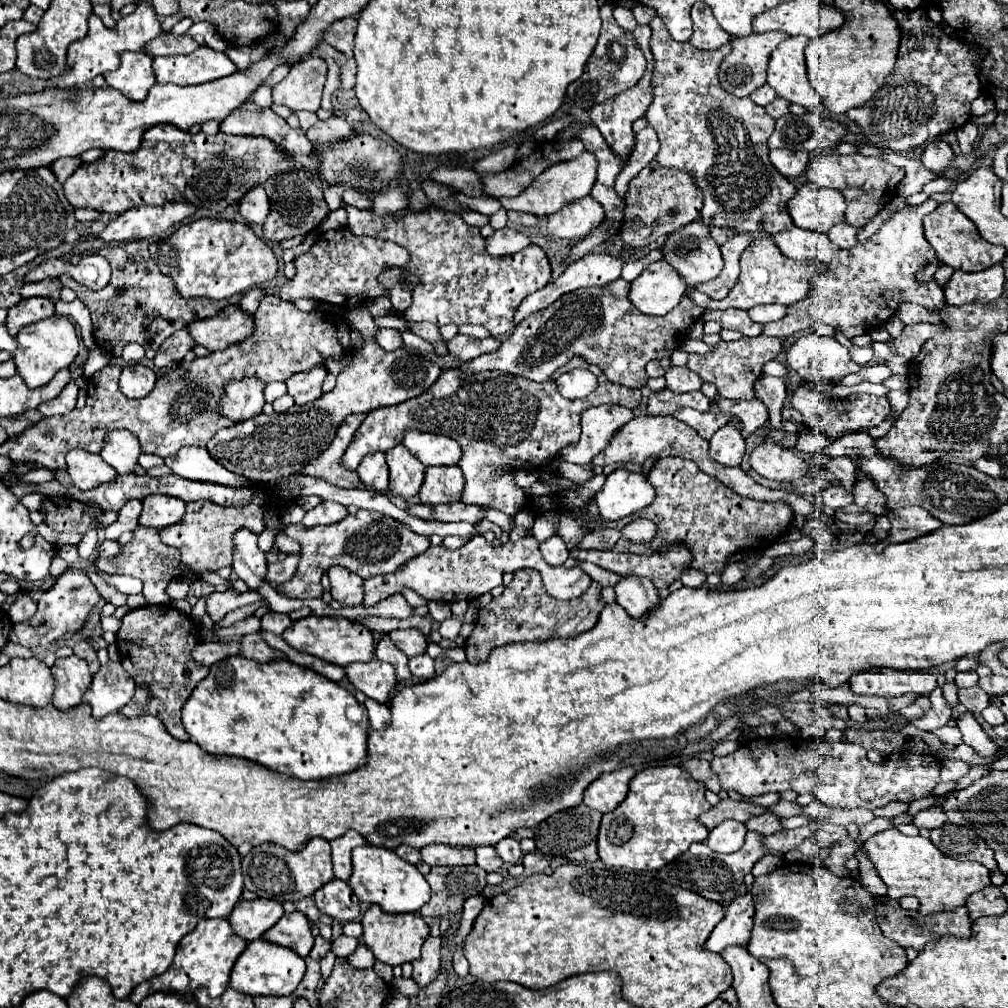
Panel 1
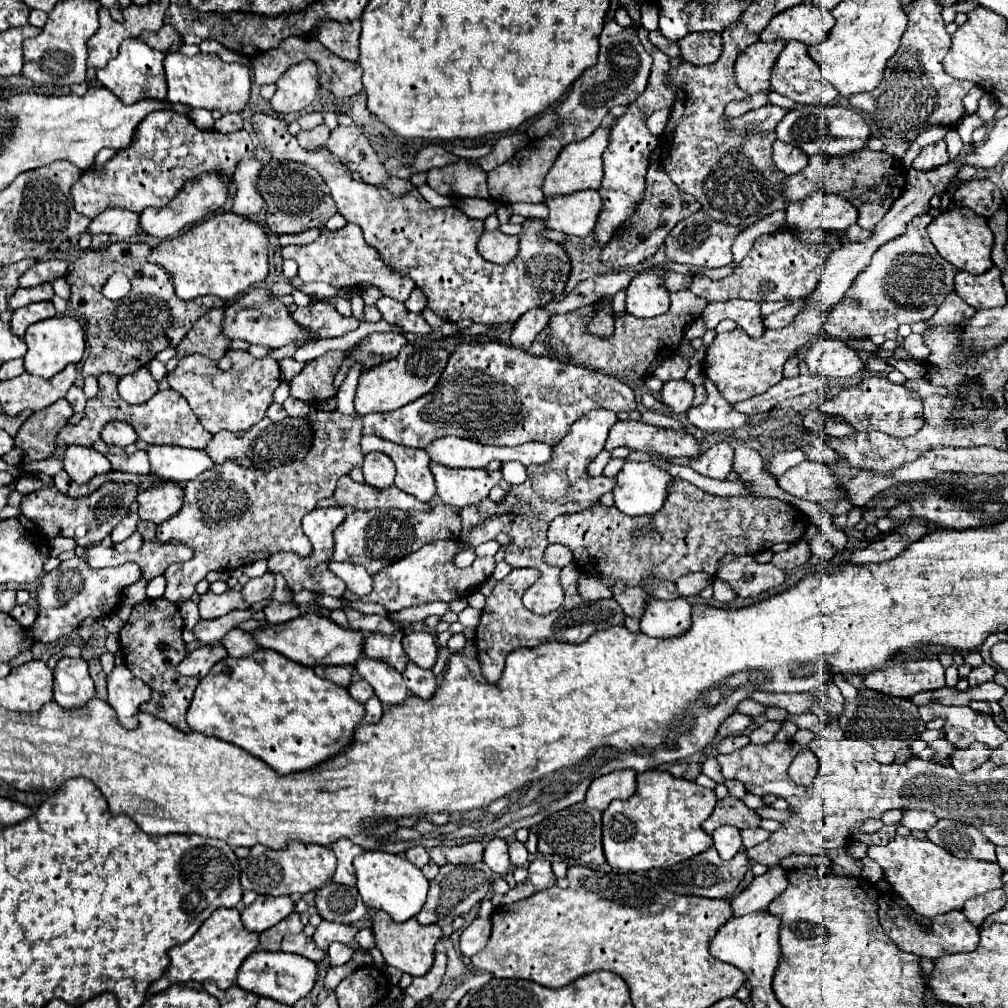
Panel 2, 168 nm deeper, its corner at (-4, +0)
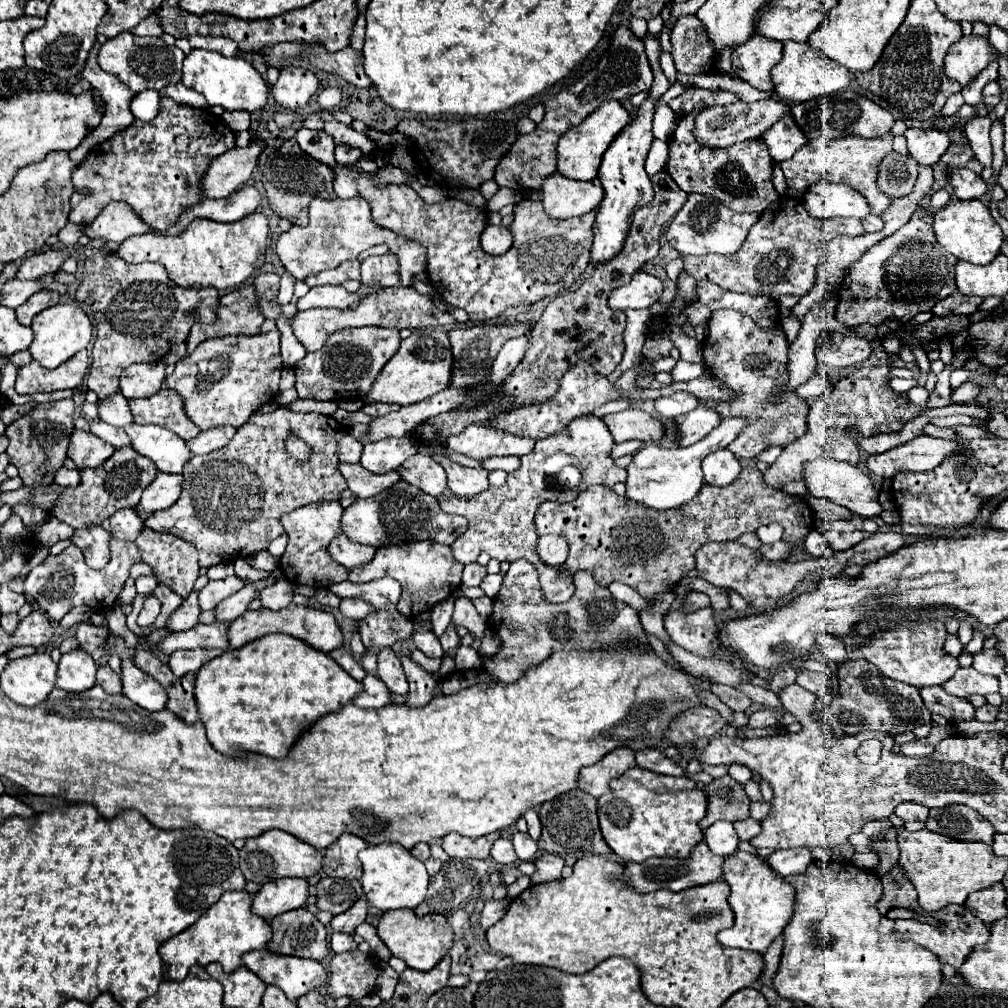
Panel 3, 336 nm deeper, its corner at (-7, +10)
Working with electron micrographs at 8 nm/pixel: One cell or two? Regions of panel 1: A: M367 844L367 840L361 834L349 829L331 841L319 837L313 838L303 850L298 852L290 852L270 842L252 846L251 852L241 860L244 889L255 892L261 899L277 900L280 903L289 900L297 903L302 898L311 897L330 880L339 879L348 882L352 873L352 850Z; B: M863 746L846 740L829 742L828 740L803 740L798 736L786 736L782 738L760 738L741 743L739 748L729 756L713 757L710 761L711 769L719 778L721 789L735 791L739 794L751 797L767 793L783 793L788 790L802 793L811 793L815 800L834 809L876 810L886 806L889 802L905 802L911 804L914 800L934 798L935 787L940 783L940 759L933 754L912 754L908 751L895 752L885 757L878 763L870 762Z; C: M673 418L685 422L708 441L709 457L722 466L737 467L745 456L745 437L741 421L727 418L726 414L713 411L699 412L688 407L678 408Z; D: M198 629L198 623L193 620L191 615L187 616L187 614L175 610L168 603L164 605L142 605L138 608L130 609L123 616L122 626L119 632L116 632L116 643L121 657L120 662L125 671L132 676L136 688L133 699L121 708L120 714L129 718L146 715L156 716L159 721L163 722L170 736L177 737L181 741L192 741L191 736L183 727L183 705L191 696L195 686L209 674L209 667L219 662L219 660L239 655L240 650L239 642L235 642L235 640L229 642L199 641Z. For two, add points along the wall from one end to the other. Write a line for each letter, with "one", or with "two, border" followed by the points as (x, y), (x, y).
A: two, border (330, 841), (331, 860), (334, 878)
B: one
C: two, border (729, 418), (729, 421), (708, 441)
D: two, border (200, 641), (191, 650), (190, 656), (202, 666), (208, 667)

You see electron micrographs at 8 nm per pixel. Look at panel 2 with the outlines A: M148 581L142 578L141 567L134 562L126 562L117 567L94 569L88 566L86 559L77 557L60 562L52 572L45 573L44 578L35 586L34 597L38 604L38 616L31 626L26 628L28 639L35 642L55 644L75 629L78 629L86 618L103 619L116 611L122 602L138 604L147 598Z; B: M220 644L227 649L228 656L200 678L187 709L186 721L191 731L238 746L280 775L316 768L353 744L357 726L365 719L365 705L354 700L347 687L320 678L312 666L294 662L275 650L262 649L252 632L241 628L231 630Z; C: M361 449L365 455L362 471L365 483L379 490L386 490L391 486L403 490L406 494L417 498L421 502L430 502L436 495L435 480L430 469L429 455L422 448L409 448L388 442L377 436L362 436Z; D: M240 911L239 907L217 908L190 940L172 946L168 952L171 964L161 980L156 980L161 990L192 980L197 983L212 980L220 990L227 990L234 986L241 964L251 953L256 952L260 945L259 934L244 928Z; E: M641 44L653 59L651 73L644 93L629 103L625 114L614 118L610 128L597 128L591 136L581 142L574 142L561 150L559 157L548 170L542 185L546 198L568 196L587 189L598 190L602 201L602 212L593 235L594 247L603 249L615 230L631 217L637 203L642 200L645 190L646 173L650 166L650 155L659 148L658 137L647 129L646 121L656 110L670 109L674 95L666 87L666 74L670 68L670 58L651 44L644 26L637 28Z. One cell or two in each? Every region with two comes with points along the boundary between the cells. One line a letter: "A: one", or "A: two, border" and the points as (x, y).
A: two, border (141, 576), (121, 594), (121, 601)
B: two, border (260, 649), (241, 657), (228, 655)
C: two, border (364, 454), (373, 450), (382, 451), (395, 467), (394, 484)
D: one
E: two, border (608, 128), (609, 138), (606, 148), (602, 152), (603, 175), (598, 189)

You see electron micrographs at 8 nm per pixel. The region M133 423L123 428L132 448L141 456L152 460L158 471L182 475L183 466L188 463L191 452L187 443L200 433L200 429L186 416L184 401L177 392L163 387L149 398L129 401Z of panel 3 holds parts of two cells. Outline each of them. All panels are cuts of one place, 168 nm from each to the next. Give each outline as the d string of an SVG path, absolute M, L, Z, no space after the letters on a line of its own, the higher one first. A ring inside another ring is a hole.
M163 387L149 398L129 401L133 423L157 425L174 432L188 443L200 433L200 429L186 416L184 401L177 392Z
M132 423L123 430L132 448L141 456L152 460L158 471L182 475L183 466L191 457L185 440L157 425Z

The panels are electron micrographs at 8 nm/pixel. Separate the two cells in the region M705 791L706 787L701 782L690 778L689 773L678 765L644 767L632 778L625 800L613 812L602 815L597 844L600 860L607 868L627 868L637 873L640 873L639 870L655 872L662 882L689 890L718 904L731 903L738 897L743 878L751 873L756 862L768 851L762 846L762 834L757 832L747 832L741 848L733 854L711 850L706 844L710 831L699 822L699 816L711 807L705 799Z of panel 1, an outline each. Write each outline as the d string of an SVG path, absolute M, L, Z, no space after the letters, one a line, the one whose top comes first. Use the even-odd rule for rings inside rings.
M660 765L660 767L644 767L636 773L630 789L621 802L613 810L602 815L598 833L598 855L607 868L627 868L633 872L639 870L657 873L660 868L676 860L692 844L706 843L710 831L699 822L699 816L711 807L705 799L706 787L701 782L689 777L680 766Z
M747 832L741 848L733 854L715 852L706 843L692 844L688 850L660 868L656 874L662 882L689 890L718 904L728 904L738 897L739 888L744 883L743 878L750 874L756 862L768 853L762 846L762 839L762 834Z

